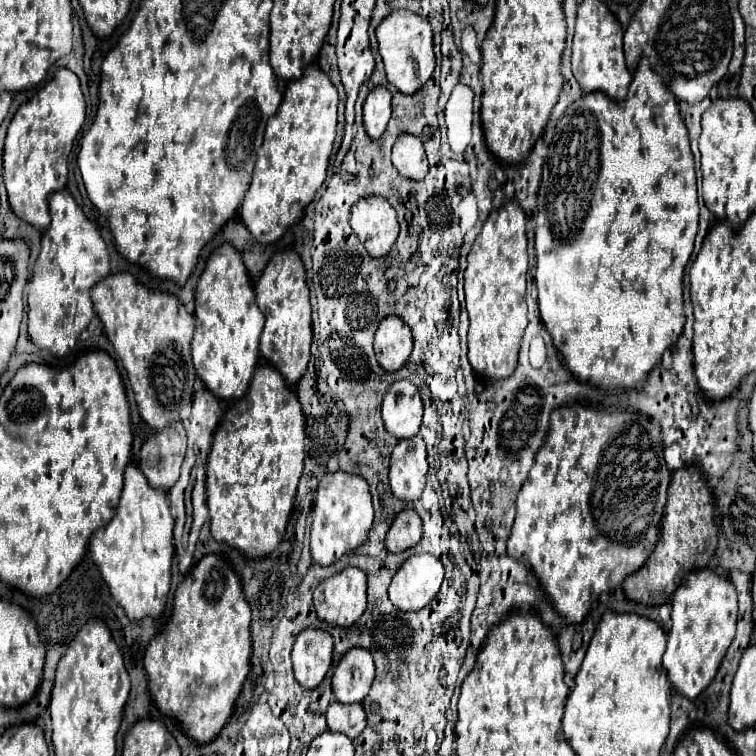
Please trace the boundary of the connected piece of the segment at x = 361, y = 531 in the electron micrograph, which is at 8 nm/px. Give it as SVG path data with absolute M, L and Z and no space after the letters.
M343 470L329 472L319 482L315 502L313 502L313 522L311 522L311 554L313 560L321 566L333 564L339 556L359 548L371 530L373 524L373 504L369 484L363 476L349 474Z

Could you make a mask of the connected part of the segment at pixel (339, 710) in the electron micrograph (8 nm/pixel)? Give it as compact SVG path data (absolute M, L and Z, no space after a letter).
M337 700L331 702L327 710L327 726L331 732L343 732L351 738L357 738L365 724L363 704L341 704Z

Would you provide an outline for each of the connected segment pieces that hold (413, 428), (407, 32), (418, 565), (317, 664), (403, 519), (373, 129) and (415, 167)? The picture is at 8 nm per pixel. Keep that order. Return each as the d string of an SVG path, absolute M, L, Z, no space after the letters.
M411 380L393 382L383 398L381 412L387 432L397 440L403 436L415 436L423 416L423 402L417 386Z
M393 10L389 12L381 24L377 26L377 40L379 52L385 62L387 80L397 86L403 94L415 94L433 74L435 56L433 56L433 34L427 18L411 10Z
M431 552L409 556L397 570L389 586L391 602L403 612L425 608L439 592L443 582L443 562Z
M305 628L299 632L293 646L293 670L303 688L315 688L325 678L331 666L333 636L325 630Z
M405 506L401 512L395 514L393 524L387 532L387 550L389 552L403 552L413 548L421 540L421 518L419 514L411 508Z
M375 86L365 98L363 106L363 124L367 134L377 140L391 118L391 92L385 86Z
M401 134L393 144L393 166L411 180L423 180L429 172L423 142L413 134Z

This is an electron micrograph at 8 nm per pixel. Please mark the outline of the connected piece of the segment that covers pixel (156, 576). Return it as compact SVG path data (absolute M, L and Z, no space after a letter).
M129 464L125 470L125 486L113 520L103 528L103 534L93 534L89 552L99 568L113 600L125 610L127 618L139 622L143 618L161 618L171 588L173 562L173 516L167 504L167 494L161 488L151 488L143 472Z

